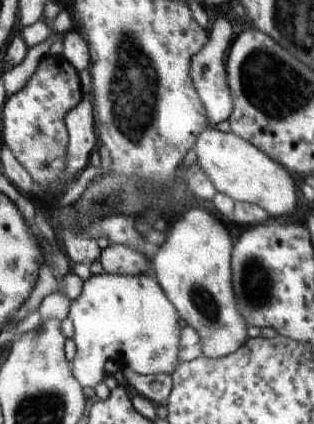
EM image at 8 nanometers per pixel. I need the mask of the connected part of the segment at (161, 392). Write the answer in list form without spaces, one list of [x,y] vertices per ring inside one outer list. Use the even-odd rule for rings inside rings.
[[[122,369],[125,383],[129,383],[137,393],[148,399],[154,405],[165,403],[169,397],[172,389],[172,379],[170,375],[139,375],[133,373],[131,369]]]

